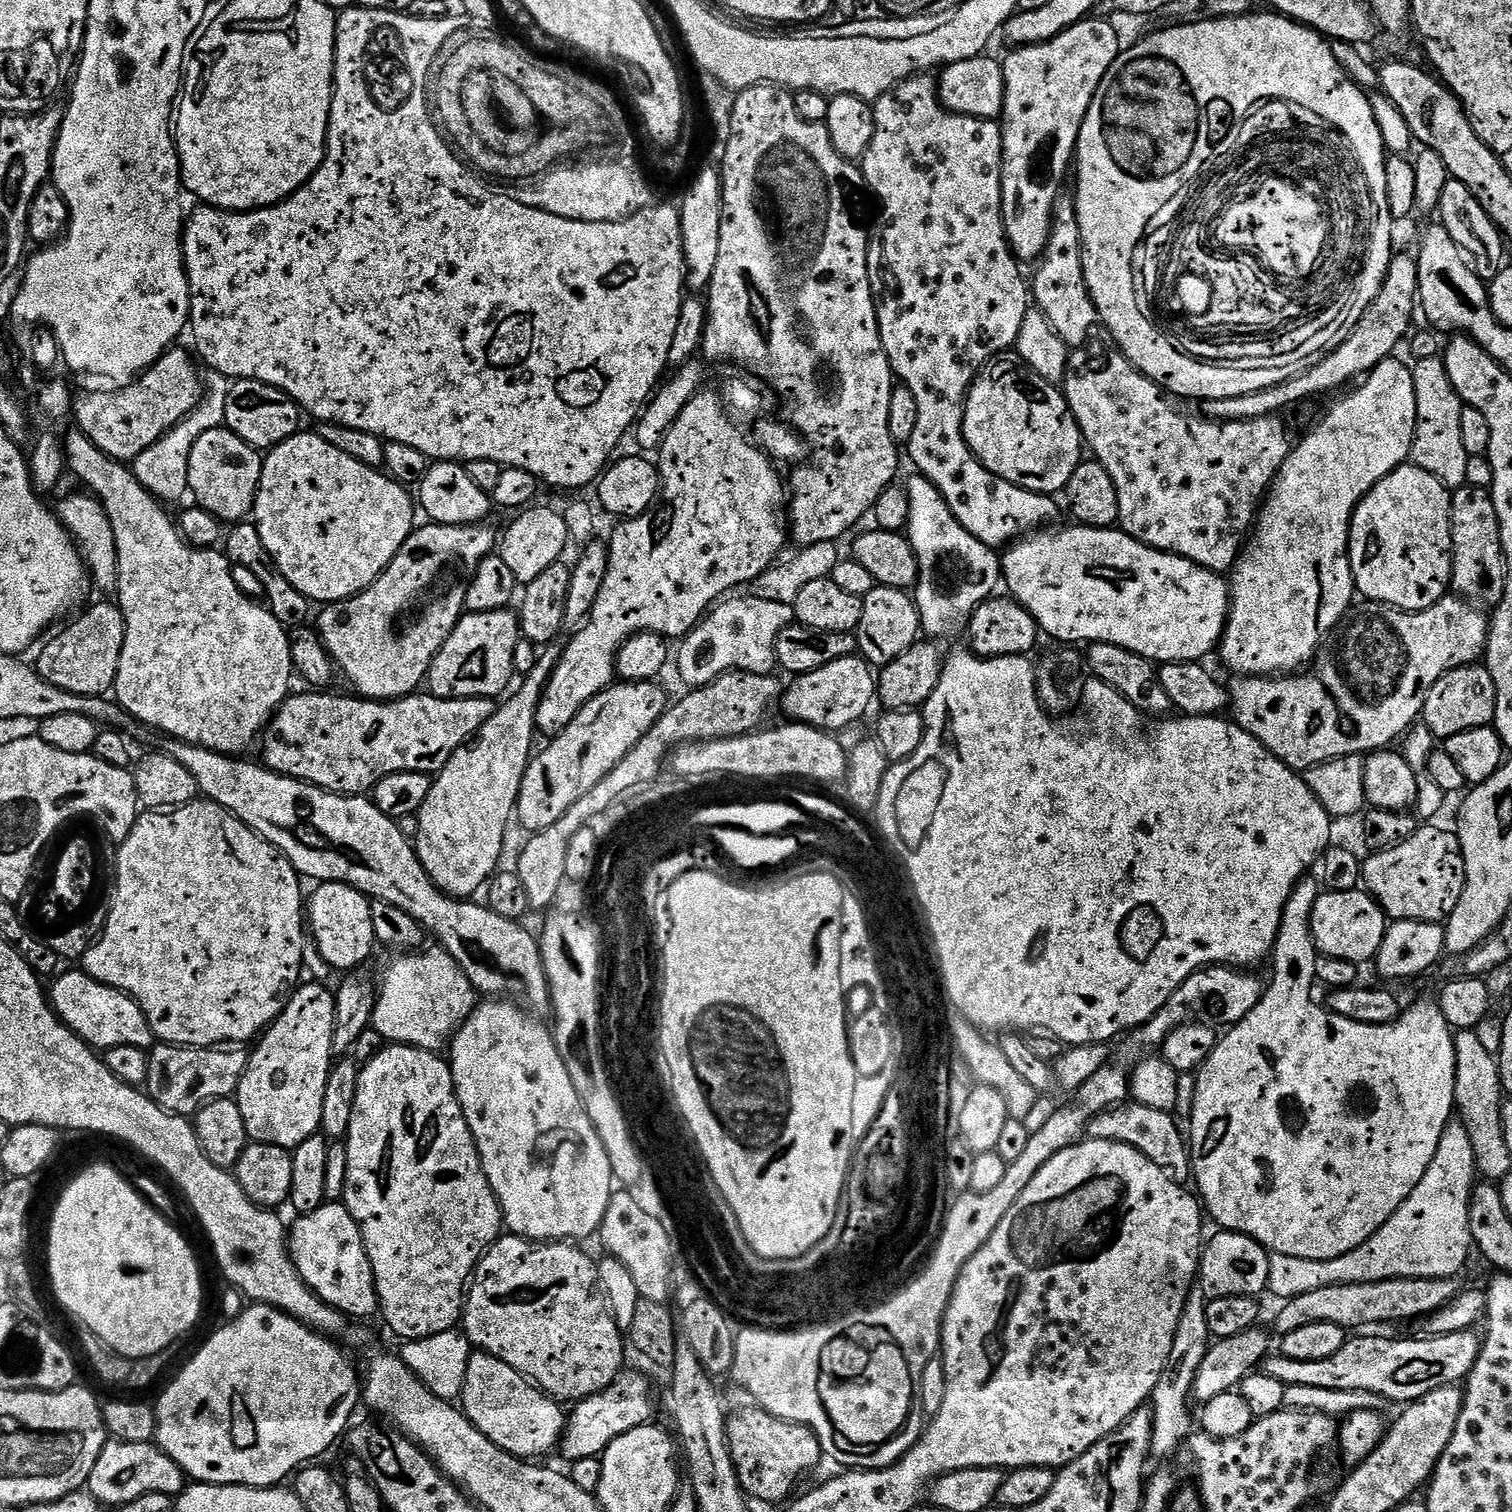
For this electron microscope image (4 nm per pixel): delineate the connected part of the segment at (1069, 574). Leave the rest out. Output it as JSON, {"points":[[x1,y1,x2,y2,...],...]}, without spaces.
{"points":[[1071,527,1061,532,1040,530,1029,534,1013,543,1002,556,1002,580,1012,591,1011,599,1036,619,1037,629,1043,635,1045,632,1061,640,1064,646,1080,646,1085,642,1122,646,1157,665,1200,662,1205,659,1203,656,1217,651,1230,611,1230,584,1221,573,1211,572,1171,552,1148,548,1115,527]]}

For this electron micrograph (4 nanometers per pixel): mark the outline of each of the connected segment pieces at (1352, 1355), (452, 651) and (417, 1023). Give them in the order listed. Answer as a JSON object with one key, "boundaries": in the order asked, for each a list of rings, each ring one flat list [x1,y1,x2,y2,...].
{"boundaries":[[[1469,1330,1466,1332,1448,1332,1444,1336,1434,1336,1431,1334,1425,1335,1425,1340,1391,1340,1388,1336,1364,1336,1368,1334,1356,1334,1353,1338,1345,1339,1342,1350,1338,1350,1338,1354,1330,1354,1330,1358,1322,1358,1318,1362,1302,1362,1295,1360,1283,1354,1269,1354,1260,1361,1259,1371,1270,1374,1270,1378,1278,1378,1278,1382,1282,1382,1286,1386,1318,1386,1318,1390,1362,1390,1369,1392,1375,1396,1379,1396,1381,1401,1397,1400,1400,1406,1407,1405,1414,1400,1421,1400,1426,1394,1430,1394,1434,1390,1438,1390,1442,1386,1450,1386,1451,1384,1459,1385,1461,1382,1467,1381,1469,1374,1472,1373,1473,1366,1476,1365,1476,1360,1480,1356,1480,1346,1482,1343,1481,1337,1475,1331]],[[512,610,502,612,468,612,461,616,454,626,450,638,442,646,442,650,434,658,428,671,426,688,431,695,441,696,444,700,454,698,470,698,471,696,499,697,499,692,509,691,508,683,514,677,514,650,522,638,520,621]],[[435,951,405,955,408,957,398,961,385,974,384,981,379,981,371,1027,384,1042,409,1044,411,1048,439,1053,440,1047,451,1041,476,1007,478,993,458,962,446,951]]]}

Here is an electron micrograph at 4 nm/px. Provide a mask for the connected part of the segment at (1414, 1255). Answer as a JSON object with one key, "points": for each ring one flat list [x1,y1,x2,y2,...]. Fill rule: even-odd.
{"points":[[1452,1120,1443,1131,1438,1142,1438,1150,1434,1150,1434,1158,1430,1166,1426,1166,1426,1174,1422,1174,1422,1182,1414,1186,1410,1198,1398,1206,1398,1210,1384,1223,1362,1246,1350,1250,1342,1258,1329,1260,1311,1260,1310,1258,1290,1258,1277,1252,1270,1255,1270,1278,1267,1291,1273,1292,1280,1302,1298,1298,1298,1294,1310,1294,1310,1290,1318,1290,1322,1286,1335,1284,1365,1284,1379,1280,1402,1278,1438,1278,1439,1276,1456,1276,1464,1268,1468,1255,1473,1255,1472,1231,1470,1230,1470,1202,1472,1189,1477,1183,1476,1159,1468,1132,1463,1123]]}

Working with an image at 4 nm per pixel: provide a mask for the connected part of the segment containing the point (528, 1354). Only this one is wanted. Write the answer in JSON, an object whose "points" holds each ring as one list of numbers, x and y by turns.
{"points":[[511,1234,501,1235,500,1239,485,1252,484,1257,476,1265,476,1271,470,1281,470,1287,466,1292,466,1299,462,1309,462,1331,468,1338,468,1343,473,1349,481,1352,489,1352,494,1358,506,1362,514,1370,518,1370,542,1392,548,1393,557,1402,575,1402,585,1400,595,1392,601,1392,611,1386,620,1375,624,1364,624,1348,626,1350,626,1336,612,1313,609,1311,608,1301,601,1285,597,1281,597,1261,591,1260,580,1248,575,1248,572,1242,537,1242,526,1240,522,1236]]}

